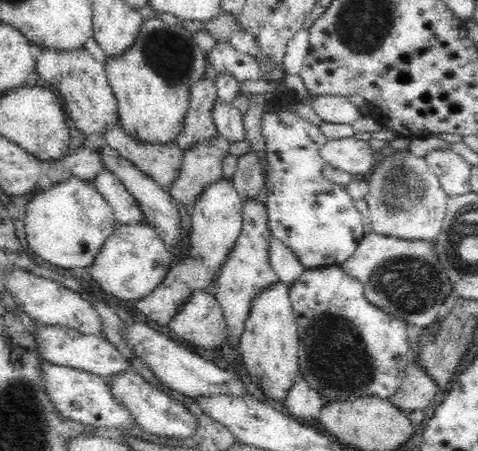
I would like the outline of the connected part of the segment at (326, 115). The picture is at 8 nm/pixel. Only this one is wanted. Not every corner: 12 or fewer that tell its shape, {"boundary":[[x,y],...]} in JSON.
{"boundary":[[313,96],[321,120],[352,124],[361,108],[349,97]]}

